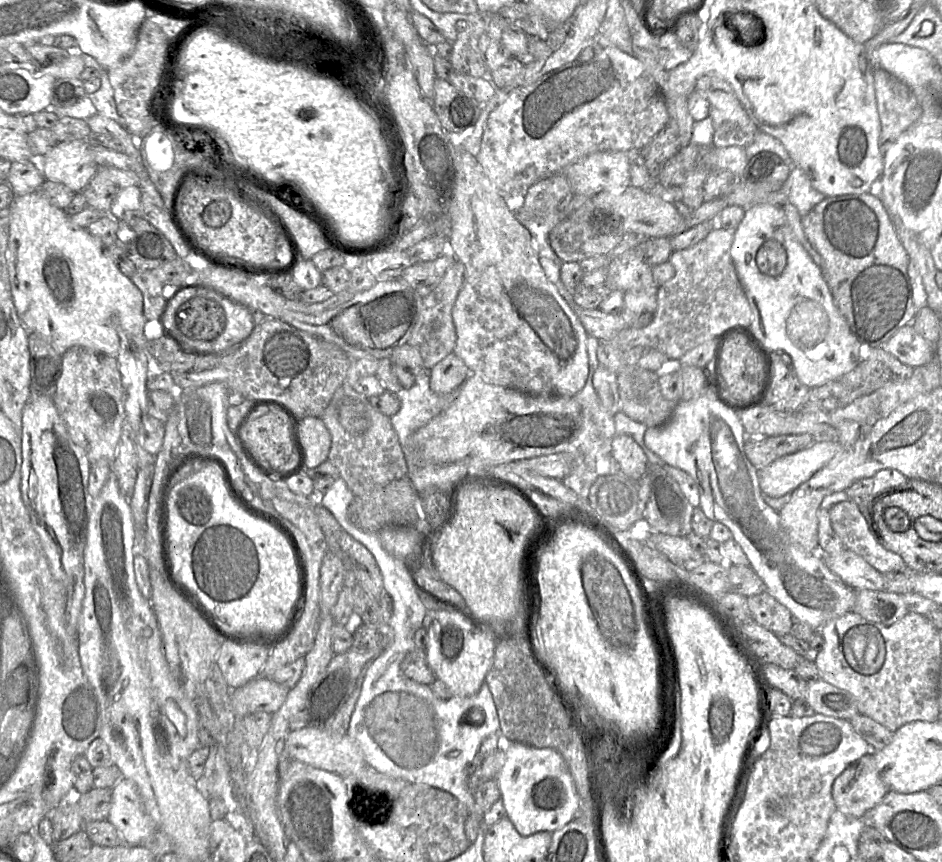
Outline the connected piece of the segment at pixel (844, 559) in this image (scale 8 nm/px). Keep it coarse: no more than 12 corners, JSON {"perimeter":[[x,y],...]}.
{"perimeter":[[856,553],[824,555],[851,588],[885,591],[883,574]]}

